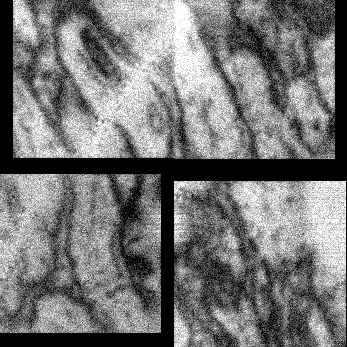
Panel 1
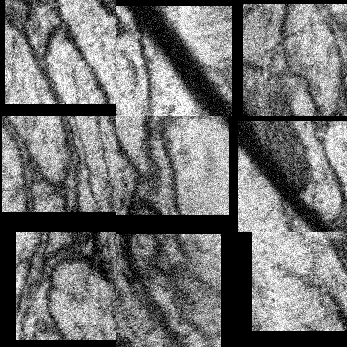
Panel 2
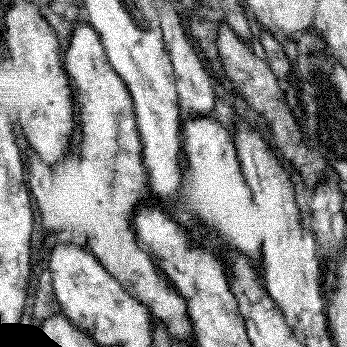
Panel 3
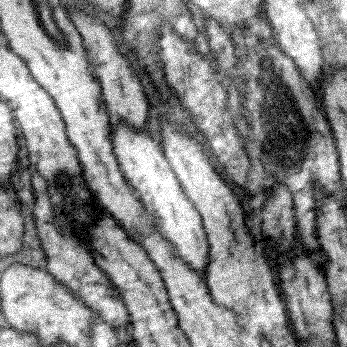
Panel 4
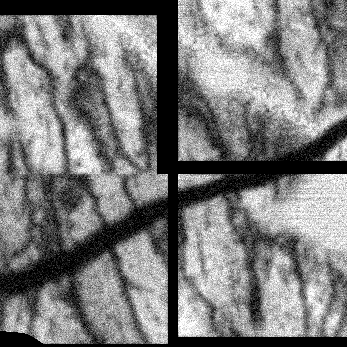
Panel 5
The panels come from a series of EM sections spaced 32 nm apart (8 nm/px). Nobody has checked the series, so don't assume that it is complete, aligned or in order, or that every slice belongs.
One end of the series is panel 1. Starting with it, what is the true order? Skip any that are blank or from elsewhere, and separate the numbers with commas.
1, 2, 3, 4, 5

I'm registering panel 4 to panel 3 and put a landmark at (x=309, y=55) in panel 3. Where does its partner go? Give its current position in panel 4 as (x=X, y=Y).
(x=259, y=50)

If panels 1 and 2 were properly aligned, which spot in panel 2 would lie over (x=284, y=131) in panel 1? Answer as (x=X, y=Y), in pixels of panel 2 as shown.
(x=308, y=240)

